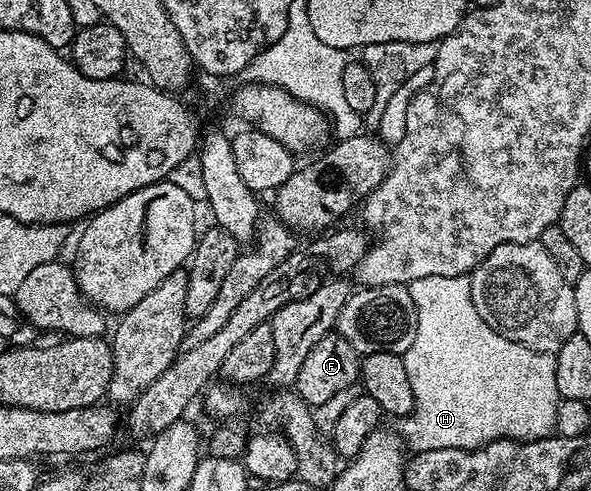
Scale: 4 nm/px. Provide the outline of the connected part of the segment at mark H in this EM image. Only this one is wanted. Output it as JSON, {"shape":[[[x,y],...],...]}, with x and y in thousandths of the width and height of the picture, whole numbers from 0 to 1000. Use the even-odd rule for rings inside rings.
{"shape":[[[729,562],[728,566],[707,566],[690,587],[694,607],[701,607],[701,623],[707,640],[707,672],[701,680],[701,705],[684,717],[684,743],[687,745],[687,770],[694,770],[694,794],[701,802],[701,831],[689,847],[675,857],[673,886],[685,906],[699,923],[721,916],[748,916],[750,912],[812,912],[838,896],[919,896],[922,888],[932,888],[942,878],[941,853],[944,851],[949,821],[941,784],[941,727],[932,717],[905,717],[876,697],[860,692],[838,676],[802,631],[802,615],[795,601],[795,568],[792,562]]]}

